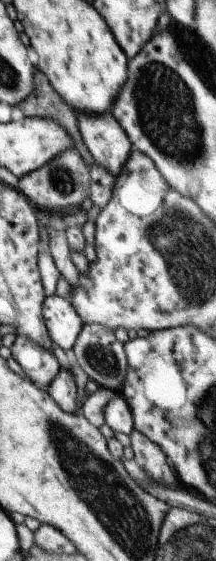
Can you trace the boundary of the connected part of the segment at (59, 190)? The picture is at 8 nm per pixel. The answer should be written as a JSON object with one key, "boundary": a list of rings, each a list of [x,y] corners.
{"boundary":[[[64,151],[60,157],[52,159],[45,166],[21,177],[17,189],[22,192],[38,211],[51,213],[66,207],[86,204],[90,191],[90,167],[84,163],[77,151]]]}

